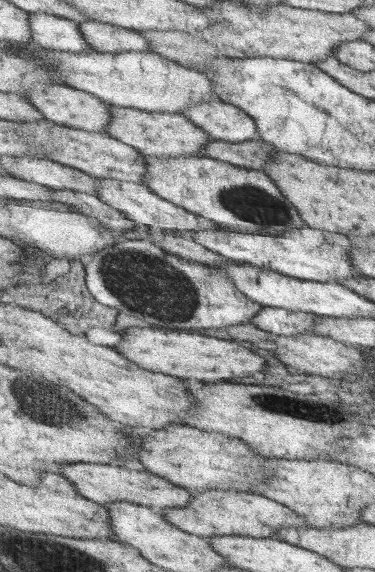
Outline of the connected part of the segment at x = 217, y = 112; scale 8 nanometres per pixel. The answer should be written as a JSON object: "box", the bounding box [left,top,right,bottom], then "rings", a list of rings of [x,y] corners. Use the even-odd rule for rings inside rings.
{"box":[182,99,259,143],"rings":[[[220,99],[203,101],[182,111],[214,140],[232,143],[259,139],[257,121],[246,110]]]}

